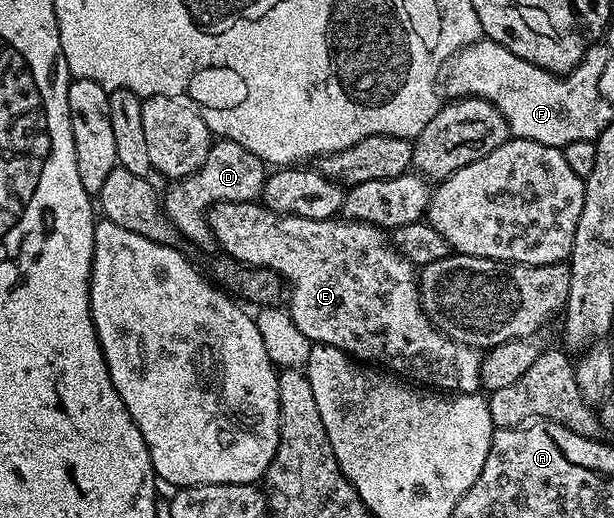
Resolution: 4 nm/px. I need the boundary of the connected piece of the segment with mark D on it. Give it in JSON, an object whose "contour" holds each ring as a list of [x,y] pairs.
{"contour":[[[217,140],[210,145],[207,160],[194,174],[176,179],[169,191],[164,191],[163,205],[165,215],[173,222],[178,235],[195,245],[209,242],[209,210],[217,202],[252,202],[260,199],[261,189],[267,177],[266,163],[247,152],[243,144],[228,140]]]}

